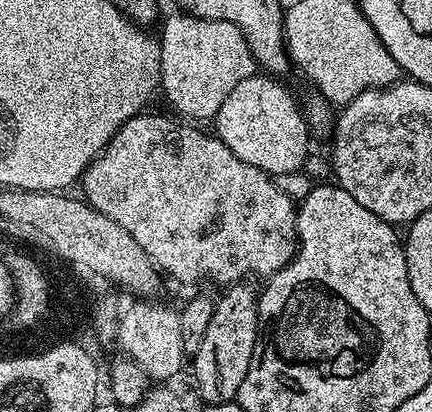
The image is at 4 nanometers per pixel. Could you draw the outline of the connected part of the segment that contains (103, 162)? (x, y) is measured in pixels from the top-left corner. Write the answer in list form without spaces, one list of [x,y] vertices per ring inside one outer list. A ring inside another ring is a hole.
[[[141,113],[134,116],[126,125],[114,133],[112,140],[105,145],[103,151],[92,160],[91,165],[84,170],[82,184],[84,183],[83,198],[98,213],[110,217],[110,221],[118,221],[138,245],[156,264],[157,268],[165,276],[173,275],[180,283],[200,283],[203,279],[209,279],[212,283],[224,283],[223,285],[239,284],[247,280],[247,275],[264,275],[271,277],[277,271],[281,271],[293,257],[296,255],[296,208],[297,204],[282,189],[276,187],[276,180],[272,175],[254,165],[247,164],[241,158],[236,157],[234,153],[227,148],[220,138],[215,134],[207,135],[204,131],[199,131],[199,126],[188,125],[192,127],[183,127],[180,123],[175,123],[172,119],[167,119],[164,115],[148,115]]]

